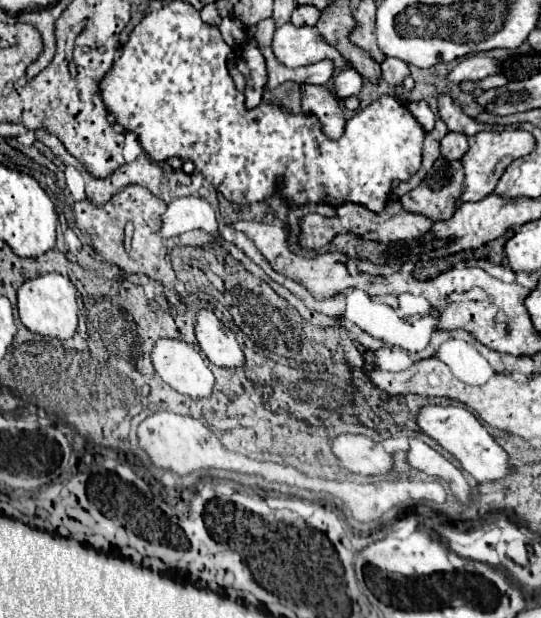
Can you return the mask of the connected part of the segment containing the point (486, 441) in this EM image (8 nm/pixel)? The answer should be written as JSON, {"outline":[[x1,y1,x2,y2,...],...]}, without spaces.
{"outline":[[425,405,417,413,417,425,427,437,435,439,443,449,447,449,461,463,461,467,467,473,471,473,477,481,497,481,511,473,507,453,495,443,495,439,485,431,485,427,465,407]]}

